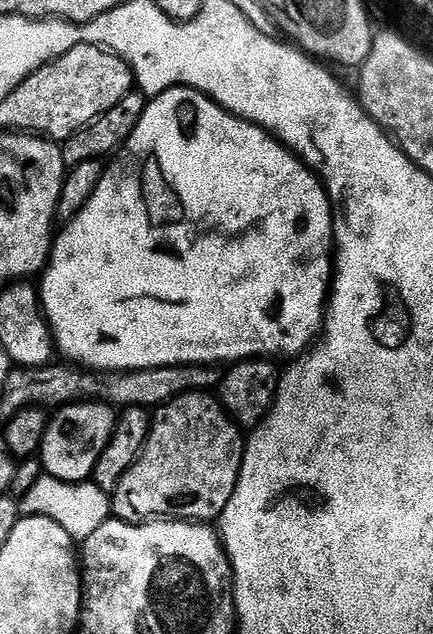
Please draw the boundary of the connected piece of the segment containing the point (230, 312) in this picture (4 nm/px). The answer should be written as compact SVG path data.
M170 88L167 92L159 92L147 103L144 110L144 118L140 118L136 130L127 138L124 147L106 164L106 173L100 178L100 186L96 186L96 194L88 198L88 206L72 218L72 222L65 225L55 235L53 245L50 250L50 259L41 273L40 297L42 311L45 312L46 321L50 326L50 335L54 338L55 349L69 363L91 370L103 372L135 372L138 368L163 368L164 366L176 366L177 364L212 364L215 366L226 366L237 364L239 360L256 360L259 358L279 358L278 356L290 356L288 358L298 358L307 351L305 349L318 336L318 331L322 328L322 319L326 316L326 306L332 291L332 277L334 275L334 258L336 249L334 247L334 207L330 204L330 195L326 193L326 188L317 174L312 172L309 166L295 156L281 140L265 132L260 126L256 126L250 120L242 120L234 116L228 110L221 108L215 100L209 100L203 92L196 91L195 88Z

